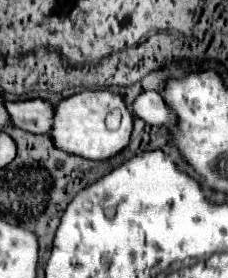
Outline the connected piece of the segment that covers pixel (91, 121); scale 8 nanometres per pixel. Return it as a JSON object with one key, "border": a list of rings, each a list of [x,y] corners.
{"border":[[[84,90],[54,104],[54,118],[48,136],[52,144],[66,154],[76,154],[86,160],[106,160],[116,156],[128,144],[130,132],[132,112],[124,104],[124,98],[112,92]]]}

